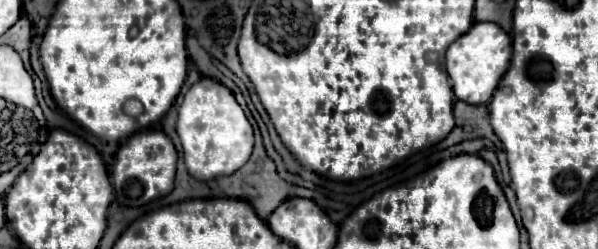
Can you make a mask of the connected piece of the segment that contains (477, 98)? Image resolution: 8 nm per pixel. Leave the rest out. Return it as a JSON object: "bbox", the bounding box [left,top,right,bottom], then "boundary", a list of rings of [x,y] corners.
{"bbox":[446,22,512,104],"boundary":[[[476,22],[464,36],[450,44],[446,52],[446,72],[452,80],[452,90],[458,100],[468,104],[486,104],[500,78],[510,66],[512,58],[512,40],[510,36],[492,22]]]}

